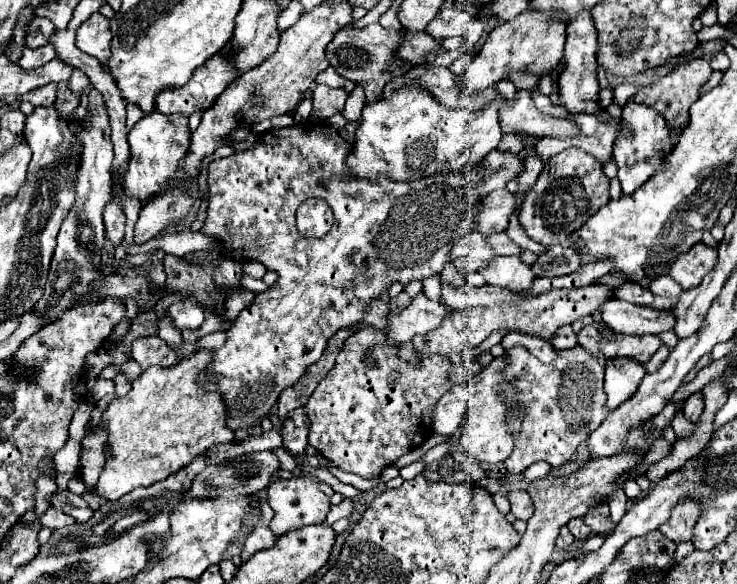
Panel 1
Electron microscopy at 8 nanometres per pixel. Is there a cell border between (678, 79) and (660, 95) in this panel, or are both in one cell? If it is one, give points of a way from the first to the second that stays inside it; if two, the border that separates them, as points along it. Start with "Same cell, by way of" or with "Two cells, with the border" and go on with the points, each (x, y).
Same cell, by way of (674, 90)

